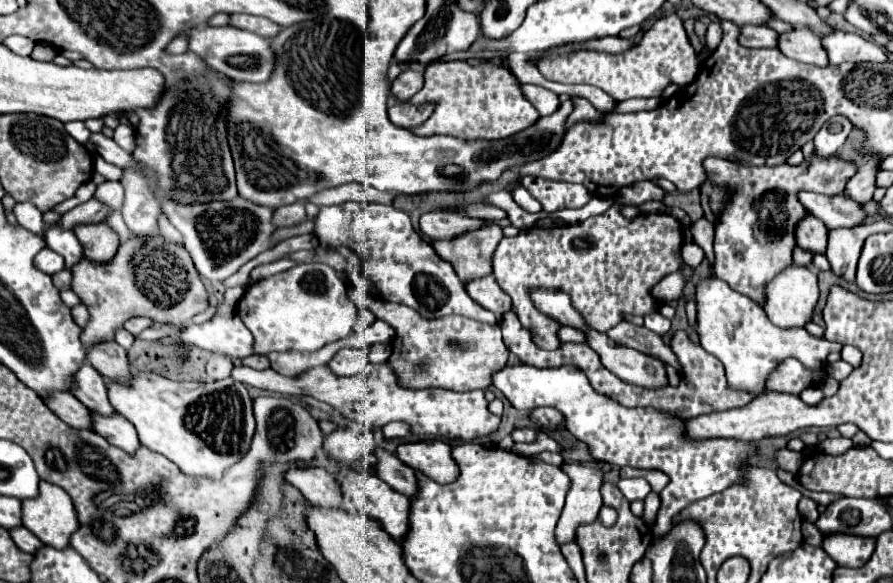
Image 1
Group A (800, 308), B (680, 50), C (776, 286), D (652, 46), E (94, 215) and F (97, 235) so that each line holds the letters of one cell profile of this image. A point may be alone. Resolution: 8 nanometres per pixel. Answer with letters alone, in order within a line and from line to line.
A C
B D
E
F

